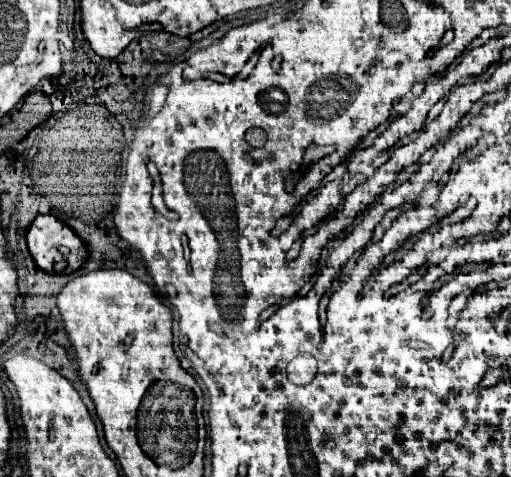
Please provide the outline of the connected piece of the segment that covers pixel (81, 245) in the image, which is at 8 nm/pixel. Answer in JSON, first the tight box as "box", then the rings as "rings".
{"box":[28,215,88,273],"rings":[[[38,215],[28,233],[30,253],[40,269],[54,273],[56,261],[66,261],[66,273],[74,273],[88,261],[86,243],[64,221],[54,215]]]}

